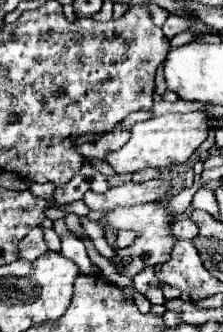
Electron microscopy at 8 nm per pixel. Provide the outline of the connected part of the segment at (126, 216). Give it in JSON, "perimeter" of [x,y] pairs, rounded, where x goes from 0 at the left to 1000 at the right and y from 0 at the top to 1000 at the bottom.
{"perimeter":[[[619,614],[619,620],[583,620],[583,627],[520,627],[520,633],[484,639],[484,651],[457,669],[466,669],[475,723],[493,741],[511,741],[511,693],[601,693],[628,705],[619,723],[583,747],[520,759],[511,801],[529,819],[565,819],[574,837],[601,837],[655,801],[700,801],[700,795],[753,789],[753,777],[771,765],[771,741],[798,729],[771,711],[780,657],[726,614]]]}

